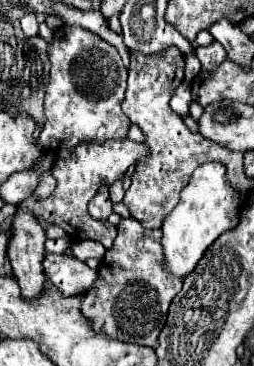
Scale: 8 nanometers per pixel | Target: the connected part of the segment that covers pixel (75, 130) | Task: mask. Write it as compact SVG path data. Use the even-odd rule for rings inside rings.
M62 25L48 43L52 63L50 83L46 87L46 125L40 133L44 149L74 149L84 141L106 141L126 137L130 119L120 109L126 91L126 69L118 51L102 37L82 29Z

